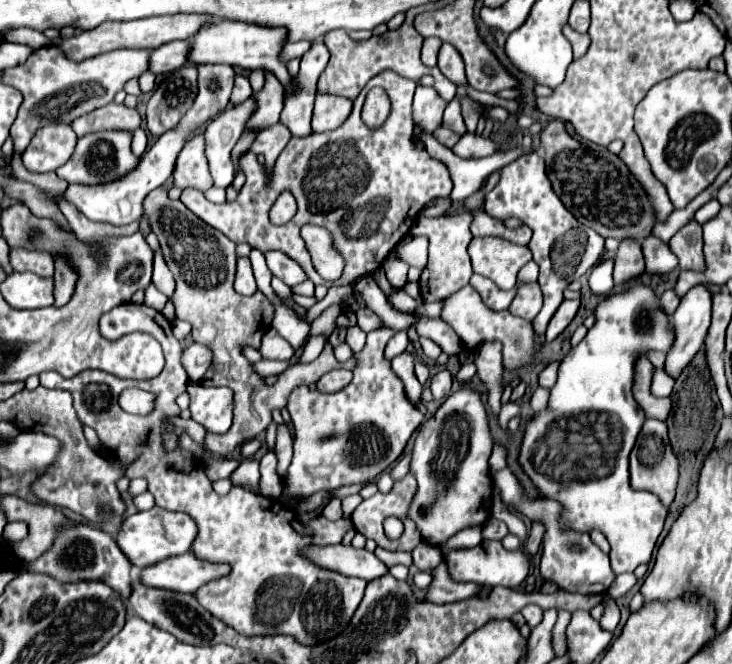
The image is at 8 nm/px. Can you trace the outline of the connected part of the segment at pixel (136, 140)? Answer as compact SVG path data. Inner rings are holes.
M142 128L134 130L134 138L132 138L132 152L140 158L146 150L146 132Z

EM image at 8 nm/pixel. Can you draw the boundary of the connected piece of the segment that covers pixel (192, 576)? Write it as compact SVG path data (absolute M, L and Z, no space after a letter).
M192 552L168 558L168 562L158 562L142 570L140 580L146 586L176 590L176 592L196 592L204 584L218 580L230 572L228 564L214 564L196 558Z

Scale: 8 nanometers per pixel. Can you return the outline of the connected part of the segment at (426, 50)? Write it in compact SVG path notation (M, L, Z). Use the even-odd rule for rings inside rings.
M426 38L424 46L422 46L422 62L426 66L436 66L438 62L438 52L440 52L440 38Z

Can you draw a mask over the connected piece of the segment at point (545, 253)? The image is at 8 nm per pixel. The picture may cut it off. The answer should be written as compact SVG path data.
M522 156L516 162L508 164L502 168L500 182L498 186L486 196L484 202L486 214L498 220L508 220L508 218L518 218L526 226L532 228L532 242L530 250L534 254L534 262L540 266L540 288L544 294L544 306L540 314L534 318L532 326L536 334L544 334L550 318L562 304L562 292L564 288L578 280L584 272L588 272L604 254L604 238L596 234L592 228L580 226L578 220L566 210L560 198L556 198L552 184L546 174L544 158L542 156Z

